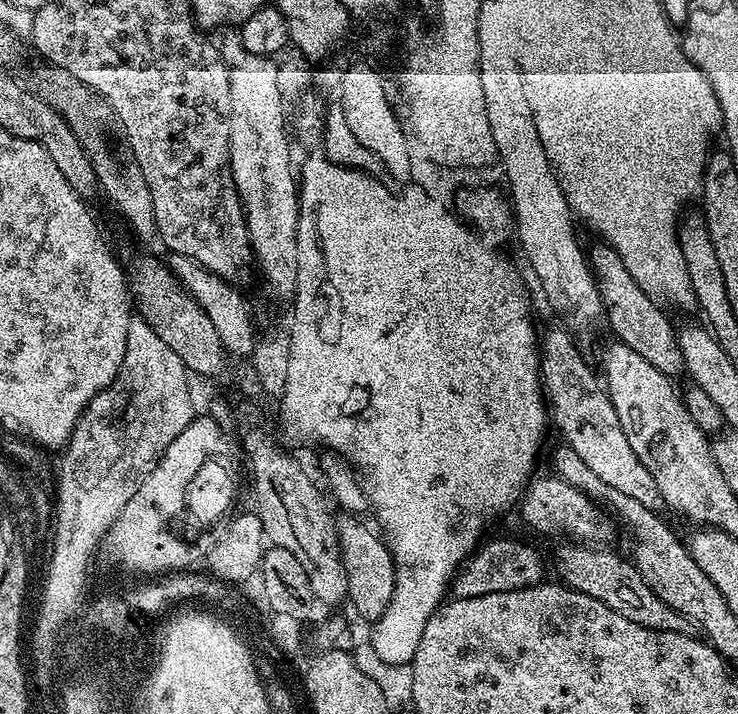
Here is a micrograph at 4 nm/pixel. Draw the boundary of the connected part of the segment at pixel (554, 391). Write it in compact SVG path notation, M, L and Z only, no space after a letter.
M565 329L562 330L550 330L545 336L543 333L538 354L541 387L551 423L553 420L565 439L565 445L574 450L602 482L651 512L661 513L666 505L658 484L631 449L603 381L580 354L574 344L575 339Z

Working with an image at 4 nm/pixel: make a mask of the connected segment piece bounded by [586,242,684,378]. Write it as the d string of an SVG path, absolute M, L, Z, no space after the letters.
M596 242L592 249L590 247L587 249L586 257L604 303L606 324L612 327L612 332L616 335L613 337L619 343L630 346L634 354L646 358L646 362L650 362L654 370L662 370L662 374L670 378L681 375L684 372L684 359L676 341L678 330L668 321L667 314L663 312L665 309L653 297L648 296L646 290L642 290L642 286L634 282L634 278L630 278L626 264L609 244Z

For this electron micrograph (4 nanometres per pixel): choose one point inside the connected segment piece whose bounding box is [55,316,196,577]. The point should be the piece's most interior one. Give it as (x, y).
(118, 440)

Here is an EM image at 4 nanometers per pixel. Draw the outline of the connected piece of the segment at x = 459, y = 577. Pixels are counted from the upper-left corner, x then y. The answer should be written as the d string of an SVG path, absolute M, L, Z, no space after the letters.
M492 540L481 543L476 551L460 565L452 577L450 592L457 600L478 598L482 594L509 592L515 588L531 588L545 579L546 564L540 561L540 552L520 540Z

